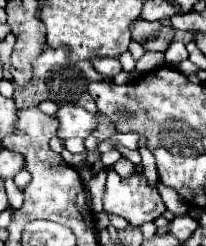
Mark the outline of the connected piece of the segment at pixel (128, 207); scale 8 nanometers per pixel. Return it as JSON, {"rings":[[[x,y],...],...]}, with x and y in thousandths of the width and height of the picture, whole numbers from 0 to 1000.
{"rings":[[[519,707],[510,862],[607,886],[636,919],[733,902],[782,878],[801,829],[752,764],[684,724],[597,732],[578,707]]]}

